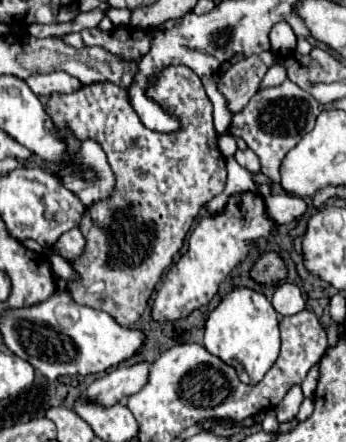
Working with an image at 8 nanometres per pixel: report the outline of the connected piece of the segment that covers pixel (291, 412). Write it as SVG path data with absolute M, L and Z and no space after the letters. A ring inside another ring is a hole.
M293 386L293 388L285 394L285 398L279 402L279 406L275 407L277 420L284 422L295 418L301 402L303 402L301 386Z

